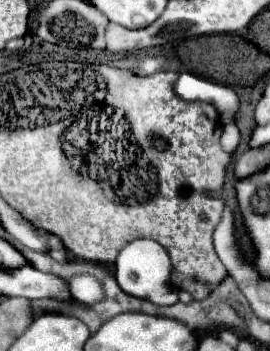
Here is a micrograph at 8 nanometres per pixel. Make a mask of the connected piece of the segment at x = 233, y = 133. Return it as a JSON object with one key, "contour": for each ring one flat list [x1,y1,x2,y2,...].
{"contour":[[226,125,224,131,222,131,222,137,220,137,220,145,226,153,234,153,236,147,240,143,240,133,238,133,238,127,236,125]]}

